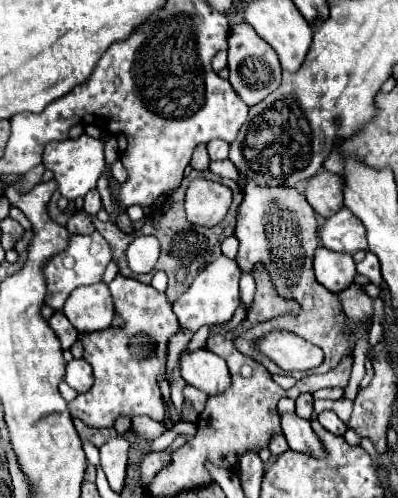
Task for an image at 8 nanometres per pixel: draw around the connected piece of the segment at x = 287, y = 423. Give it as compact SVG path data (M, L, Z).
M282 415L282 433L292 451L308 453L316 459L326 459L326 447L310 427L308 419L298 415Z

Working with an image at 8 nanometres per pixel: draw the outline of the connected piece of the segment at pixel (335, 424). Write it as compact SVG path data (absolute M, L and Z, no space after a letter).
M322 411L320 415L318 415L318 421L320 421L320 425L324 427L324 429L328 429L330 433L336 433L336 435L344 435L346 433L346 423L344 421L340 421L340 417L334 413L334 411Z

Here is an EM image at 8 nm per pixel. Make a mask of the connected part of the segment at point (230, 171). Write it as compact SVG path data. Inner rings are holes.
M224 159L224 161L212 161L212 163L210 163L210 171L216 173L216 175L220 175L220 177L234 179L234 181L240 179L238 169L234 169L234 163L228 161L228 159Z

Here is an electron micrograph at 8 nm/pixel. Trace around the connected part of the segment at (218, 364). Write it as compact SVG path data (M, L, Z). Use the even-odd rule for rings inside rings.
M198 349L194 353L182 355L180 369L184 381L204 391L206 395L224 393L232 383L226 361L208 349Z

